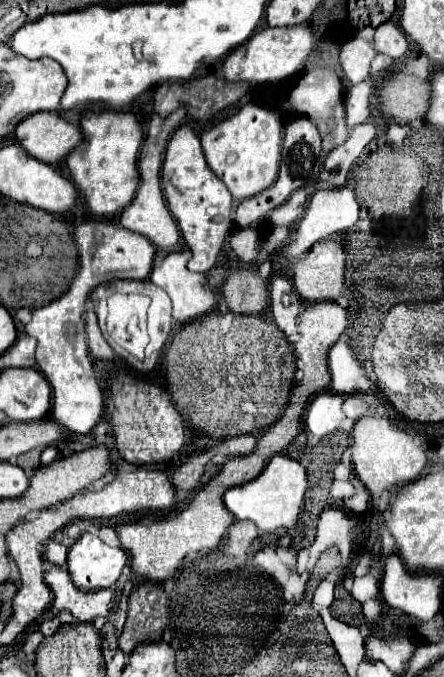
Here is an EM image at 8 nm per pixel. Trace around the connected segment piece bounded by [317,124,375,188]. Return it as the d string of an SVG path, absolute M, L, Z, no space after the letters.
M365 124L365 126L355 126L351 130L351 136L347 138L345 144L337 146L335 150L329 152L319 176L317 176L317 188L319 186L343 186L347 182L351 166L359 160L361 152L365 146L375 138L375 126Z

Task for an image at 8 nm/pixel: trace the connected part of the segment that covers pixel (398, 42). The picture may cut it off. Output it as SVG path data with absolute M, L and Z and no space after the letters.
M383 22L381 26L377 26L373 42L375 42L375 50L389 58L401 58L409 50L405 32L393 22Z

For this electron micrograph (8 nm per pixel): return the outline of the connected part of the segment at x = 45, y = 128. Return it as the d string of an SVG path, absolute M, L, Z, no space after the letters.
M37 112L17 126L15 138L33 158L55 164L81 142L81 130L57 112Z

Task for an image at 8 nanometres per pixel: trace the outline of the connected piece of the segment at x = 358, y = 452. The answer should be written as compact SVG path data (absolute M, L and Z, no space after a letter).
M365 416L353 428L353 464L359 480L365 484L373 500L379 500L381 492L397 484L407 484L417 480L427 464L425 450L403 430L395 430L387 418Z

